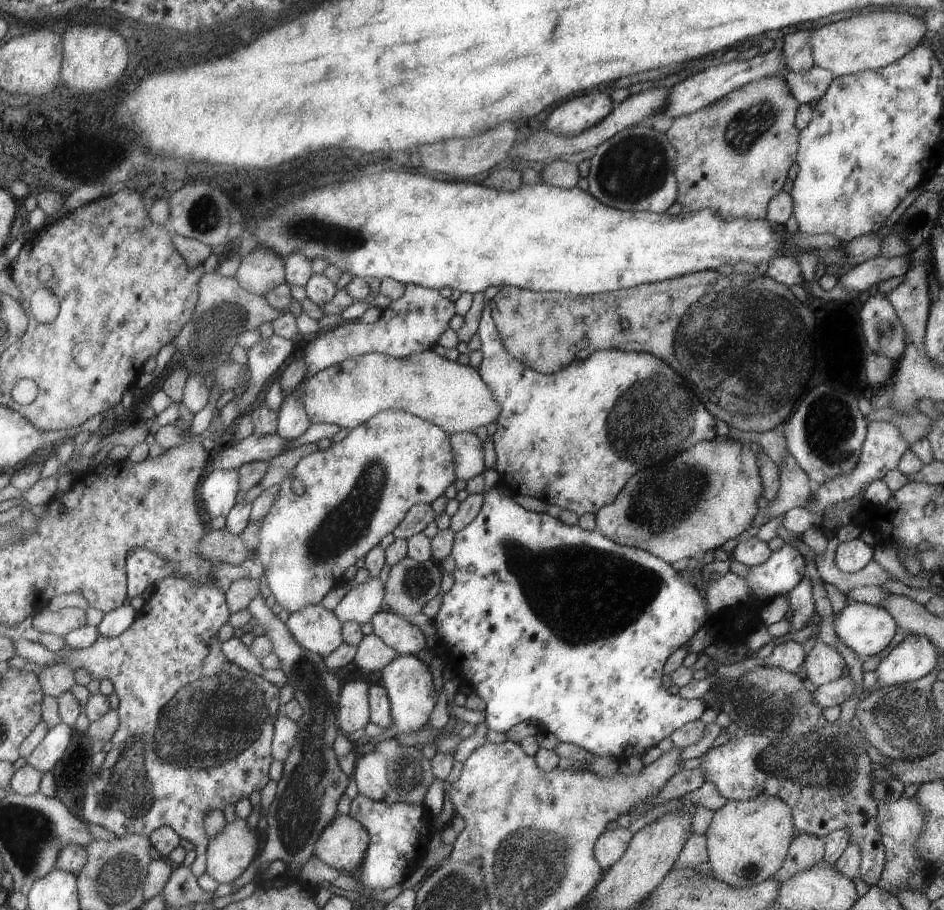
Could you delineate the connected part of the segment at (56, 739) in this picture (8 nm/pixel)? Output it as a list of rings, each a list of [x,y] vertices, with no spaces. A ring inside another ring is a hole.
[[[59,723],[53,726],[35,746],[33,752],[26,757],[26,765],[35,768],[41,774],[51,771],[61,759],[73,732],[73,728],[67,724]]]

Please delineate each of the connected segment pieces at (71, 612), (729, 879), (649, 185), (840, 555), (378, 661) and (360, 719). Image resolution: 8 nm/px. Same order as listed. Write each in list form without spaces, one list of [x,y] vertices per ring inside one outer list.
[[[42,607],[35,611],[32,626],[40,633],[63,637],[67,632],[86,625],[85,611],[81,608],[67,607],[51,611]]]
[[[761,794],[751,800],[728,801],[713,811],[705,832],[712,876],[739,889],[761,884],[779,870],[794,836],[789,806],[779,798]]]
[[[650,122],[631,124],[603,140],[591,156],[587,191],[604,206],[627,212],[665,213],[675,202],[675,152],[665,134],[649,128]]]
[[[859,537],[850,542],[841,542],[835,550],[835,567],[843,573],[859,571],[872,561],[873,552],[873,546],[865,544]]]
[[[374,633],[363,636],[357,646],[357,652],[352,661],[367,672],[380,672],[383,666],[387,666],[397,653],[386,646]]]
[[[351,680],[343,684],[337,702],[337,727],[344,736],[364,728],[369,722],[369,684],[363,680]]]

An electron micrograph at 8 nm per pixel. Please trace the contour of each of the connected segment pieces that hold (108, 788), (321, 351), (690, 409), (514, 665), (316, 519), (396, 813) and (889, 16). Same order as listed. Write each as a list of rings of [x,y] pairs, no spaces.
[[[181,576],[164,577],[156,583],[153,594],[147,598],[143,604],[142,611],[139,611],[133,623],[119,636],[114,638],[104,638],[101,634],[97,634],[97,640],[83,649],[73,649],[67,655],[63,655],[63,650],[50,652],[39,643],[33,643],[29,640],[13,640],[13,650],[15,656],[25,659],[29,664],[35,664],[38,667],[46,666],[65,666],[71,672],[77,668],[85,670],[92,679],[108,679],[111,680],[113,692],[119,698],[119,706],[117,707],[117,716],[119,716],[119,724],[117,731],[112,735],[113,744],[109,752],[105,753],[105,758],[98,761],[100,766],[99,772],[92,772],[89,776],[89,782],[83,788],[83,802],[81,802],[81,821],[86,824],[99,825],[116,836],[128,836],[129,834],[141,834],[141,836],[149,836],[153,830],[161,826],[171,828],[180,839],[189,840],[195,846],[195,859],[191,864],[190,870],[195,878],[198,878],[206,872],[206,849],[207,834],[204,832],[202,821],[206,812],[211,810],[221,810],[225,806],[234,806],[237,800],[241,798],[249,799],[249,794],[253,790],[261,791],[263,786],[269,782],[269,766],[273,762],[271,756],[271,740],[273,737],[273,722],[276,715],[280,712],[279,692],[277,686],[263,680],[261,676],[249,674],[239,666],[228,662],[221,652],[221,642],[217,638],[217,632],[223,624],[228,622],[229,612],[224,600],[225,585],[215,581],[203,582],[203,584],[191,584]]]
[[[405,284],[405,292],[395,300],[391,300],[382,309],[381,316],[373,324],[356,321],[345,321],[333,330],[321,332],[316,338],[305,344],[303,362],[305,376],[313,376],[315,372],[371,352],[385,354],[394,358],[407,358],[415,353],[433,349],[437,338],[448,330],[448,322],[455,314],[454,303],[443,298],[436,289]]]
[[[489,301],[485,302],[483,310],[481,310],[481,316],[479,320],[478,330],[476,331],[479,340],[481,341],[481,348],[479,350],[482,353],[483,359],[477,372],[481,376],[481,380],[487,384],[487,388],[491,390],[493,398],[497,400],[501,412],[497,414],[497,420],[495,420],[495,432],[491,434],[491,439],[493,440],[493,447],[495,450],[495,466],[494,470],[499,475],[499,481],[502,484],[501,487],[510,492],[513,495],[524,495],[530,498],[535,498],[548,505],[559,506],[562,510],[570,510],[577,517],[583,514],[593,514],[597,513],[599,508],[606,506],[607,504],[612,504],[615,500],[615,496],[619,493],[619,490],[623,488],[625,480],[635,474],[635,470],[641,470],[641,466],[651,466],[655,462],[661,462],[661,460],[667,460],[667,458],[673,458],[675,454],[687,450],[689,446],[693,446],[695,442],[700,442],[703,440],[713,440],[716,438],[715,434],[715,422],[716,420],[707,412],[701,402],[693,396],[691,388],[687,386],[687,382],[675,374],[665,362],[657,360],[655,356],[651,354],[639,354],[639,352],[619,352],[619,350],[595,350],[590,352],[587,358],[583,360],[574,359],[572,362],[567,364],[567,367],[563,366],[557,372],[552,374],[540,374],[537,370],[533,368],[527,368],[523,366],[521,362],[517,362],[501,343],[501,338],[495,329],[495,324],[492,320],[492,314],[489,310]]]
[[[501,487],[491,488],[482,496],[483,504],[479,514],[462,530],[454,533],[450,553],[455,561],[452,573],[454,584],[441,596],[441,606],[430,622],[439,634],[438,643],[445,642],[451,648],[449,657],[461,660],[460,670],[465,675],[465,682],[485,703],[484,722],[488,730],[505,733],[522,721],[532,720],[539,731],[553,734],[561,743],[569,743],[599,757],[609,757],[621,762],[632,756],[641,756],[647,748],[656,746],[660,740],[670,736],[673,730],[687,722],[698,720],[707,708],[719,710],[717,702],[713,700],[713,688],[723,679],[715,675],[719,663],[713,658],[705,666],[705,678],[711,680],[707,690],[711,690],[709,700],[684,700],[678,695],[669,694],[661,684],[663,665],[667,658],[692,638],[697,630],[714,623],[718,616],[707,610],[706,596],[700,596],[695,586],[689,586],[681,576],[677,576],[676,566],[669,565],[645,550],[611,542],[599,530],[587,531],[578,525],[565,526],[563,522],[545,513],[528,512],[517,502],[513,502],[512,497],[505,496]]]
[[[383,410],[369,418],[364,424],[351,428],[345,438],[339,442],[325,442],[315,452],[303,456],[291,470],[291,474],[281,480],[277,486],[277,494],[269,512],[260,520],[259,544],[255,548],[254,555],[263,566],[263,578],[271,591],[271,595],[283,609],[290,614],[297,612],[299,608],[320,603],[323,596],[343,580],[343,574],[353,566],[361,557],[379,544],[380,540],[397,527],[397,524],[405,517],[407,510],[415,504],[425,503],[431,505],[433,500],[441,497],[446,488],[455,479],[455,466],[453,465],[453,454],[451,451],[450,435],[447,435],[439,426],[434,426],[421,418],[416,418],[407,412],[397,410]]]
[[[357,794],[351,800],[349,815],[365,828],[369,836],[363,862],[353,876],[364,891],[385,890],[403,883],[420,865],[432,837],[438,835],[431,828],[432,818],[423,803],[417,806],[403,802],[385,804]]]
[[[887,8],[885,12],[859,12],[846,20],[810,31],[809,48],[814,65],[829,70],[835,77],[888,66],[920,45],[926,33],[921,18],[907,12],[889,12]]]

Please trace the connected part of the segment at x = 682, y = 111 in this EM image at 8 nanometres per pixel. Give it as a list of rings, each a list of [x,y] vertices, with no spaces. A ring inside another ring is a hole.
[[[771,48],[769,52],[760,53],[747,61],[735,59],[732,62],[727,62],[727,64],[719,62],[719,64],[704,68],[701,72],[687,77],[671,86],[671,88],[667,88],[667,98],[663,102],[665,106],[663,106],[663,110],[657,116],[661,115],[675,119],[682,115],[693,114],[693,112],[705,108],[705,106],[709,106],[715,100],[723,98],[725,94],[732,92],[735,88],[743,87],[747,82],[758,80],[763,78],[763,76],[777,76],[777,74],[783,76],[787,72],[783,52],[782,50],[777,50],[777,48]]]

